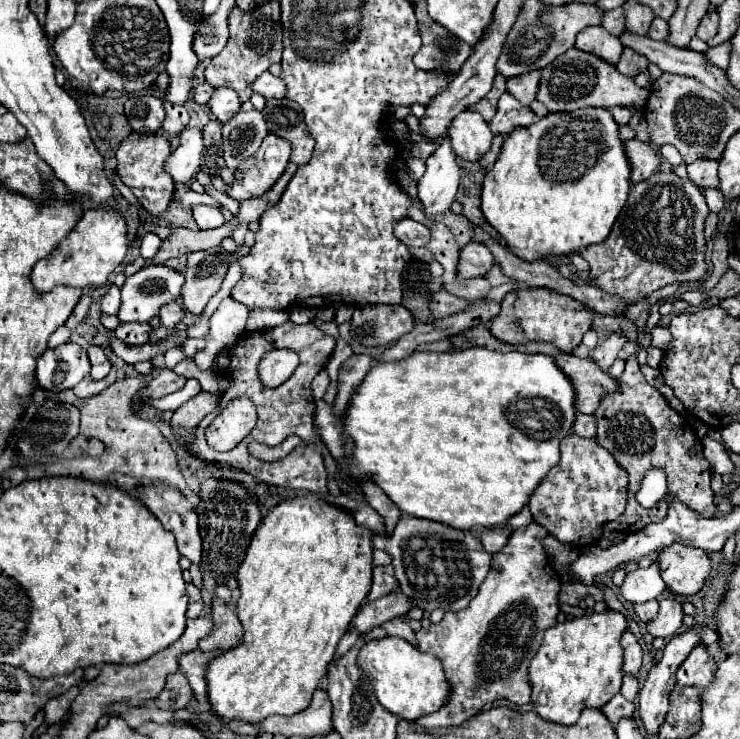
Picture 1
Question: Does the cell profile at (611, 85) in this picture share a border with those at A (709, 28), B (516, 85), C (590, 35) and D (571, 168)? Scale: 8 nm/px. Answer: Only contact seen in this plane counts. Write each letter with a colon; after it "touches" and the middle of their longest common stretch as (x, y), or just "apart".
A: apart
B: touches (539, 84)
C: touches (596, 54)
D: touches (581, 107)

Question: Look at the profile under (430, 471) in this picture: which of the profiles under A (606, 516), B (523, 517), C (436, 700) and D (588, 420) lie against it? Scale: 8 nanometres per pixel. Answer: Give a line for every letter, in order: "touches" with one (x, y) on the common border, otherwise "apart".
A: touches (552, 469)
B: touches (513, 515)
C: apart
D: touches (573, 422)

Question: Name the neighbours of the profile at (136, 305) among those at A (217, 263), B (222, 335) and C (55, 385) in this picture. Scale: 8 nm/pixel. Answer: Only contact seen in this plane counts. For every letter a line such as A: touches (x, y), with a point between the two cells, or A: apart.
A: touches (181, 287)
B: apart
C: apart

